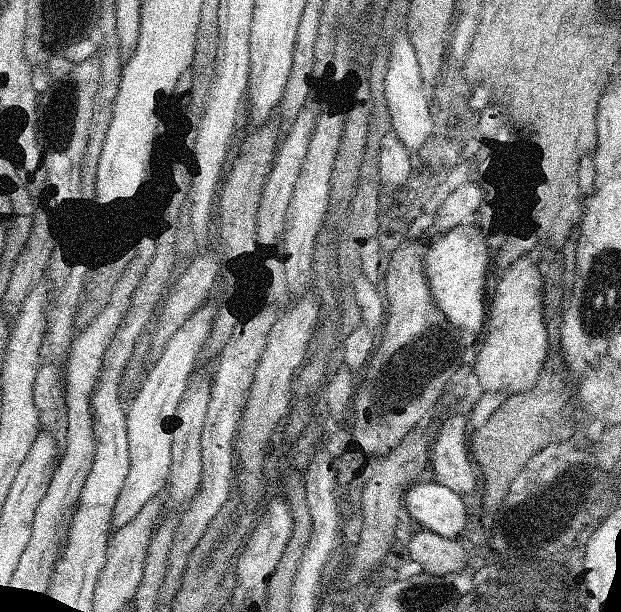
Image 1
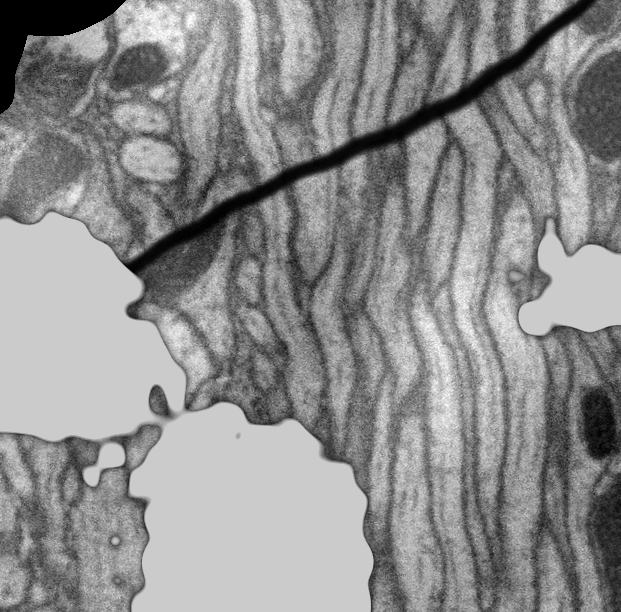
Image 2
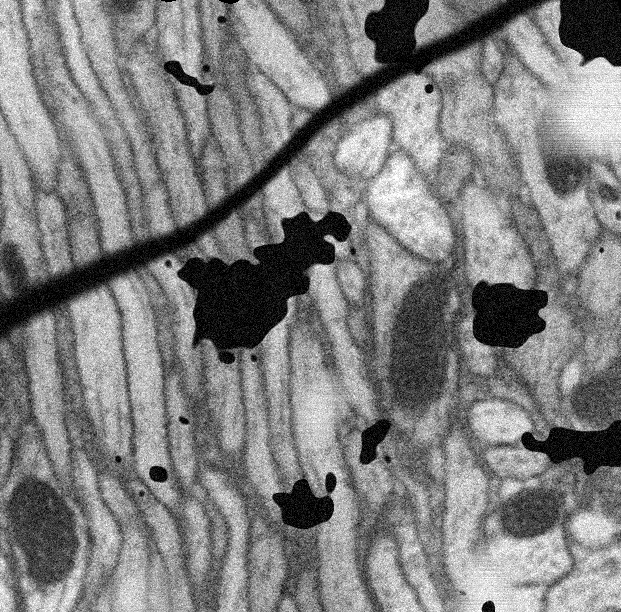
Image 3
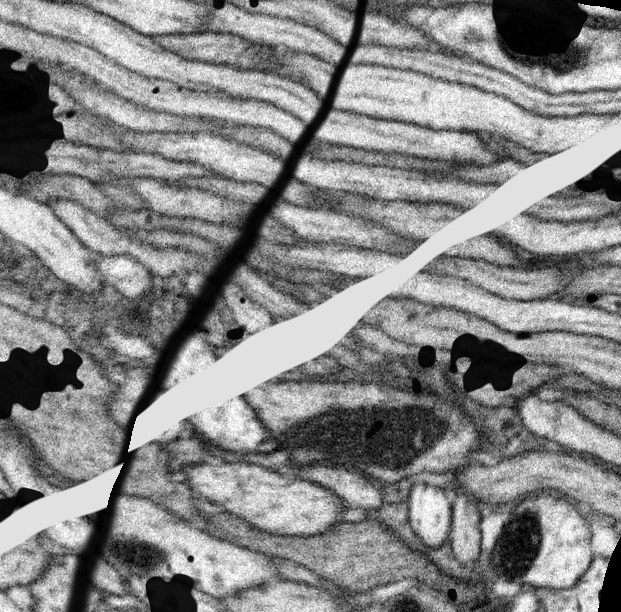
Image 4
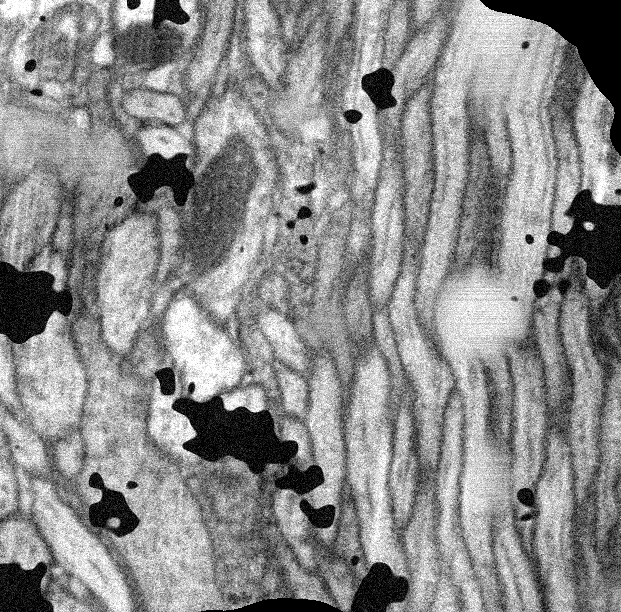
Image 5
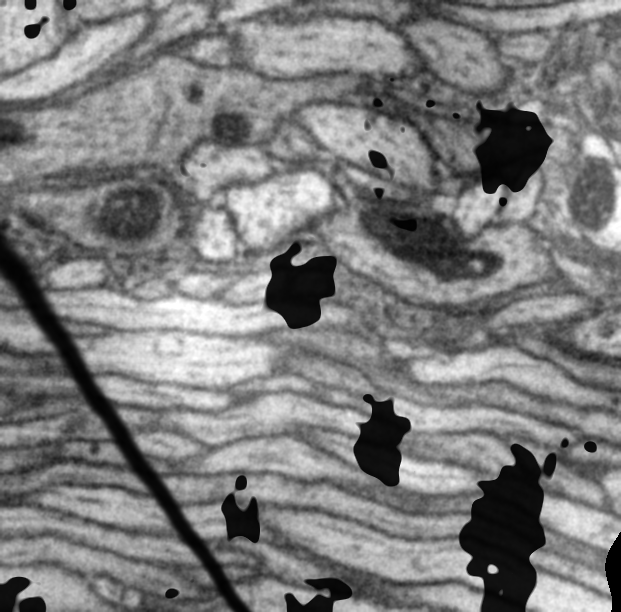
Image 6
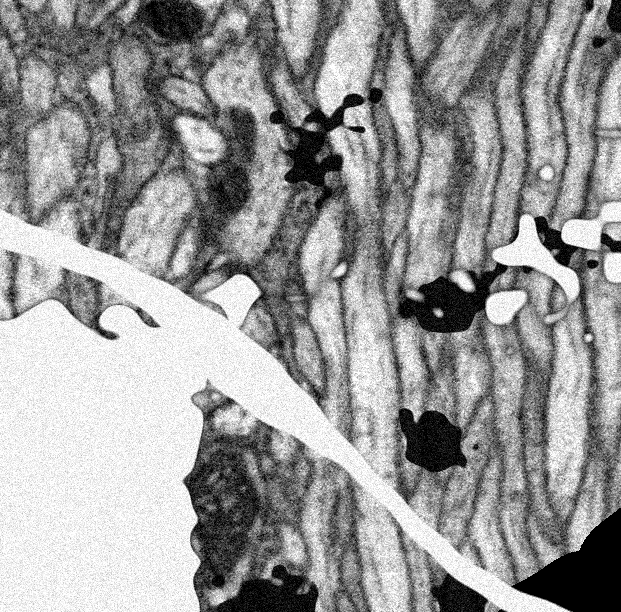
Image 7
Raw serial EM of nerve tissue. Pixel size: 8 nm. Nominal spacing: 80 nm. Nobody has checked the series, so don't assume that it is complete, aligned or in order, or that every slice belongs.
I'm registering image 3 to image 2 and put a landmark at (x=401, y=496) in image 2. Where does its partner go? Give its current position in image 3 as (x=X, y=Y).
(x=189, y=152)

